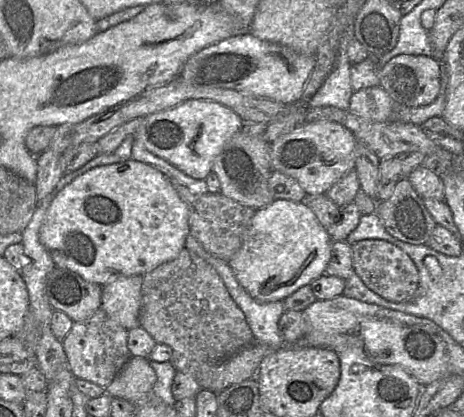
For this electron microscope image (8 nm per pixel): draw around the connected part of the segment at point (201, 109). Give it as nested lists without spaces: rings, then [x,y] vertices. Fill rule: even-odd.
[[[190,99],[172,108],[135,120],[139,120],[133,136],[136,143],[141,143],[148,151],[195,179],[205,179],[212,172],[214,160],[224,144],[246,126],[242,118],[230,108],[217,102],[200,99]]]

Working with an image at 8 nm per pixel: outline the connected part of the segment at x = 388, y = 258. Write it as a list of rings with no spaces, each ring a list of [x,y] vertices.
[[[379,239],[358,241],[351,249],[354,272],[368,289],[391,302],[412,298],[419,286],[419,275],[414,262],[403,250]]]

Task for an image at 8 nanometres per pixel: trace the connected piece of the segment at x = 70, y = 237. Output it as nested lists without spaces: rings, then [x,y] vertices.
[[[135,160],[96,167],[74,179],[49,206],[40,228],[40,241],[55,265],[101,286],[119,276],[144,275],[175,259],[190,233],[189,211],[171,180],[156,168]]]

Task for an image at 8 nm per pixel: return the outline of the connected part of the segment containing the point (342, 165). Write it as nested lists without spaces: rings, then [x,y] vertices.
[[[304,122],[270,144],[272,170],[295,179],[308,196],[325,194],[347,172],[355,169],[356,144],[354,133],[340,123]]]

